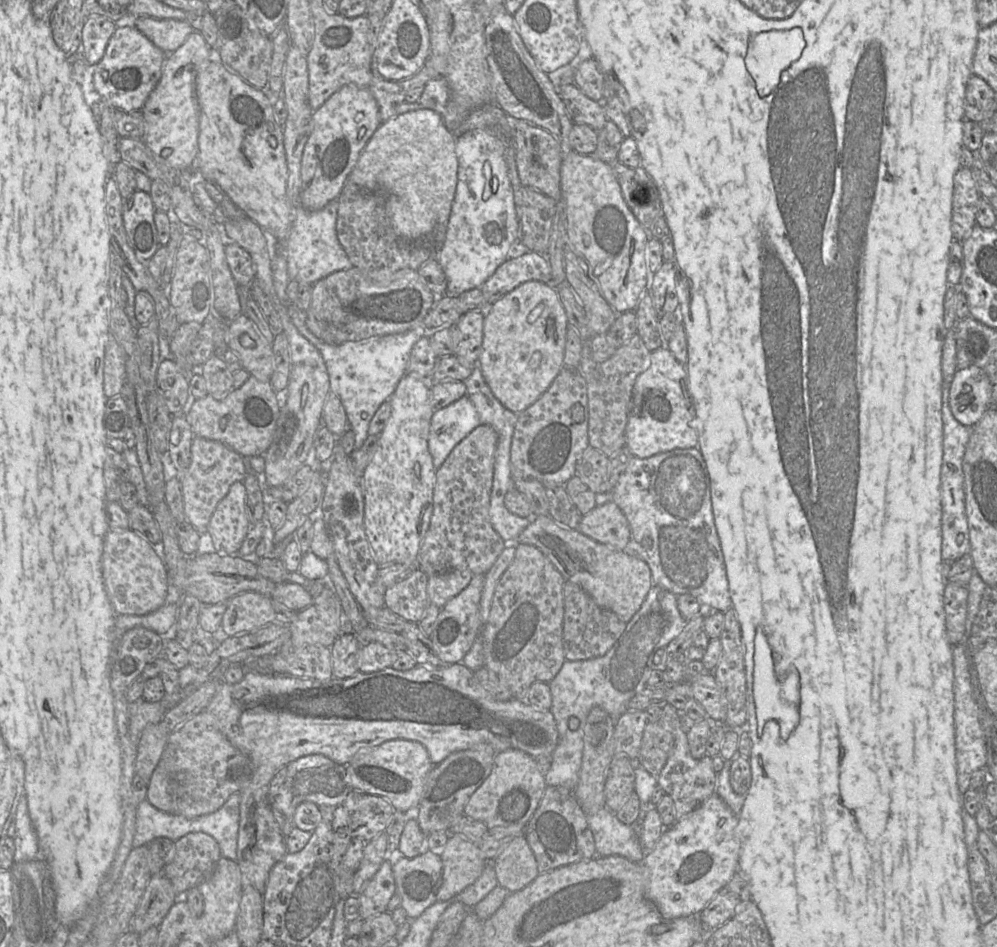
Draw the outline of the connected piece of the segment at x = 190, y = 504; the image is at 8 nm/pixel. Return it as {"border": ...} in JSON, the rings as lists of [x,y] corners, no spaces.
{"border":[[[194,436],[191,462],[181,481],[181,488],[185,517],[199,534],[207,533],[211,516],[231,485],[243,482],[245,477],[246,467],[241,455],[221,442]]]}

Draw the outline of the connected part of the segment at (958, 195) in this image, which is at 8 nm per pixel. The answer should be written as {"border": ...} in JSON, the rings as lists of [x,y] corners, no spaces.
{"border":[[[961,167],[954,178],[952,232],[954,240],[969,238],[976,225],[980,194],[971,168]]]}

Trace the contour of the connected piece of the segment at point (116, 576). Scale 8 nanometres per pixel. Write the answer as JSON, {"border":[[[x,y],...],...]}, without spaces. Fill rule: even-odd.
{"border":[[[130,528],[109,529],[105,534],[101,573],[104,589],[116,615],[142,616],[159,609],[166,602],[166,567],[151,545]]]}

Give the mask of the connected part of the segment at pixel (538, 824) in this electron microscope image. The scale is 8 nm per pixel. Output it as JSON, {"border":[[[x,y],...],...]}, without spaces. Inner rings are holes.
{"border":[[[546,786],[538,807],[524,829],[523,836],[535,856],[539,874],[595,857],[594,838],[585,813],[574,796],[560,800],[555,786]]]}

